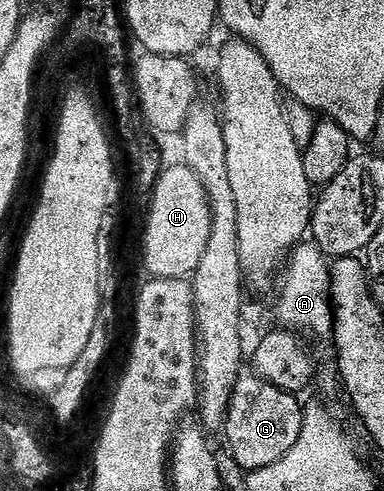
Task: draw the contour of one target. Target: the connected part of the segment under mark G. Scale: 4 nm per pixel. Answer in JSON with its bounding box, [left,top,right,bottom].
[223,369,305,472]

